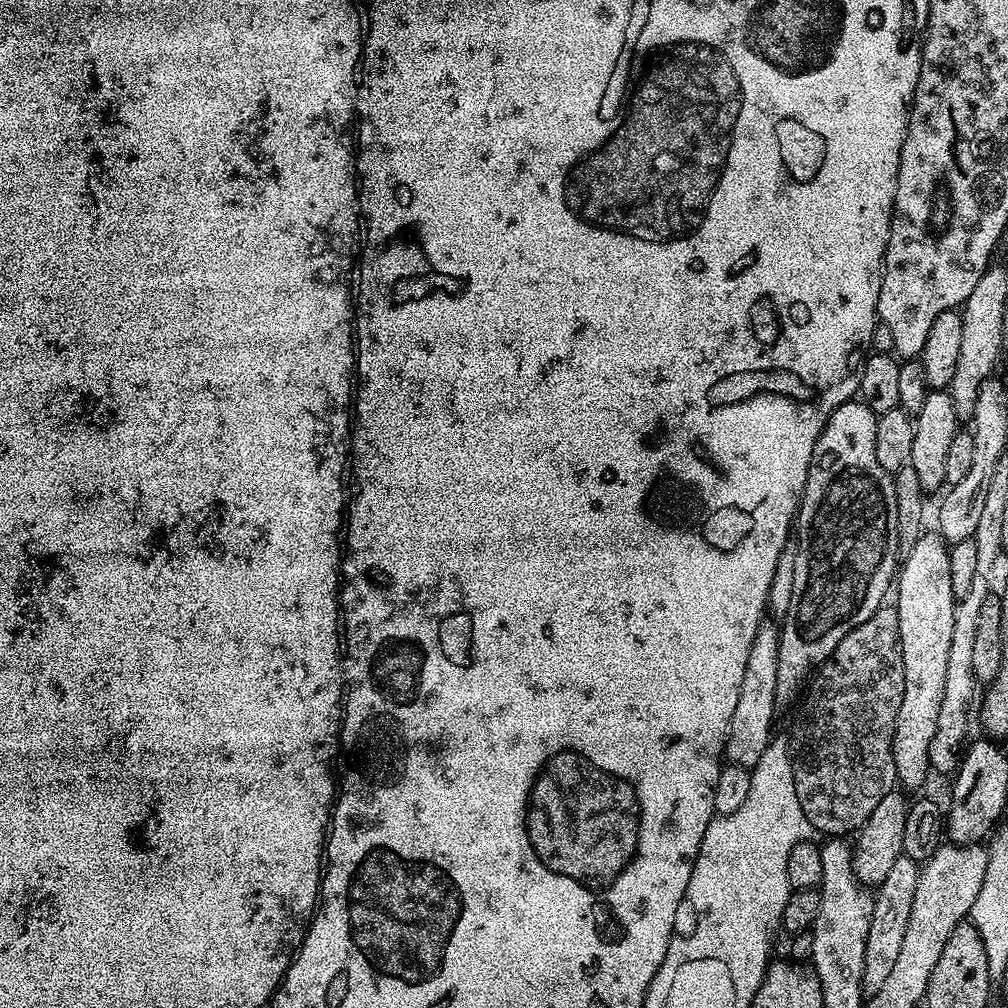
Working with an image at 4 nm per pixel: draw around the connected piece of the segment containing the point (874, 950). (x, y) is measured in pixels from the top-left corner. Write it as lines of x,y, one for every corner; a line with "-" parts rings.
903,854
894,862
894,867
886,873
886,878
875,889
870,918
870,934
866,934
866,962
864,963
864,994
870,997
886,983
902,941
906,935
906,925
910,922
910,910
914,907
914,890
918,890
921,865

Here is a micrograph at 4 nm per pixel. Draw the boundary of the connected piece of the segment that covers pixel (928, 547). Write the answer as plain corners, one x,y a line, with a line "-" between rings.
932,532
913,542
908,557
907,552
903,557
894,584
894,607
898,614
898,630
902,634
906,686
902,694
902,706
898,706
898,722
894,722
892,753
896,779
904,790
922,787
924,779
930,775
928,751
930,740
935,737
938,727
938,712
946,686
946,666
957,605
954,590
950,590
949,545
943,536

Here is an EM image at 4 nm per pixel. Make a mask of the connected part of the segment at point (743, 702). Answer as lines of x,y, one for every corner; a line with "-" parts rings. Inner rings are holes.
761,623
758,634
750,646
750,658
746,658
746,674
738,690
738,703
734,705
734,714
730,714
728,737
724,739
724,756
729,765
751,770
767,750
772,736
772,719
776,716
778,705
778,650
780,634
775,623

